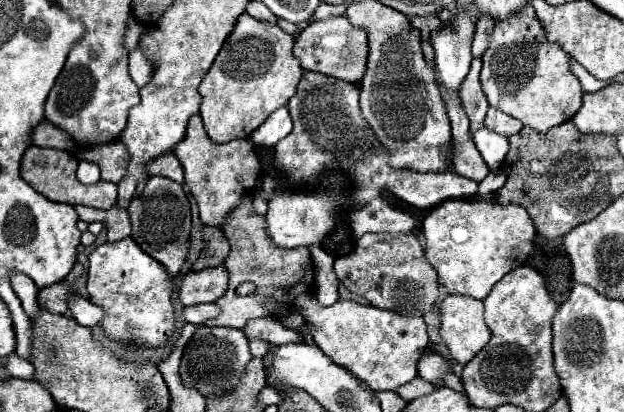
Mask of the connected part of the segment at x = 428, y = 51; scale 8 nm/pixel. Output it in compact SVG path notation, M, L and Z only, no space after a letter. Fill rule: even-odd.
M413 17L411 25L415 29L421 31L421 39L423 39L423 55L427 59L427 63L433 67L433 45L431 45L431 33L441 29L441 19L439 17Z

